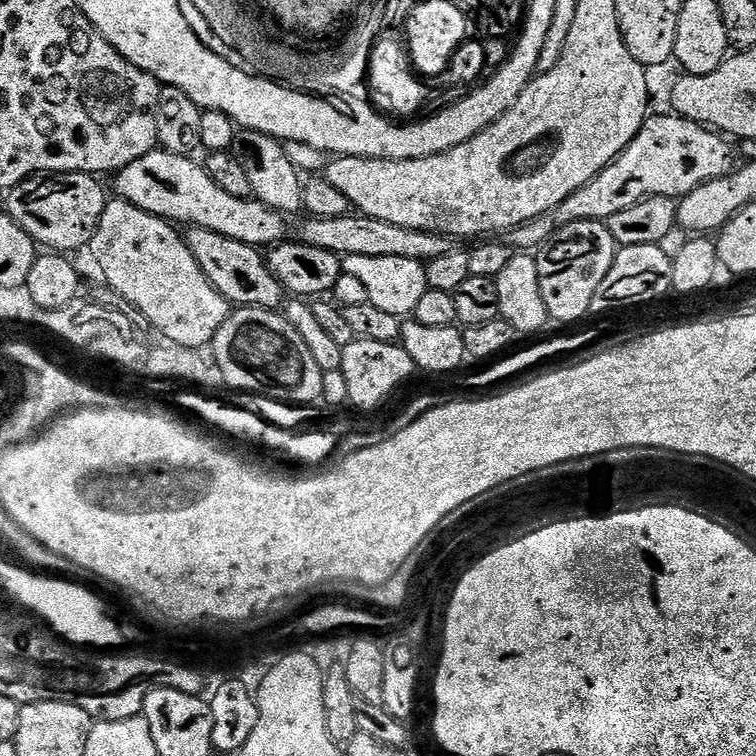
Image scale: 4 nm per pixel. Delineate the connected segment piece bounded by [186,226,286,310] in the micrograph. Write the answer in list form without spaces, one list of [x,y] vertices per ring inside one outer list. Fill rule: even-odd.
[[[195,226],[187,229],[186,239],[198,266],[202,266],[206,278],[210,278],[213,286],[228,299],[229,305],[273,310],[281,307],[286,296],[285,290],[276,275],[269,270],[265,253],[257,245],[238,242],[209,228]]]

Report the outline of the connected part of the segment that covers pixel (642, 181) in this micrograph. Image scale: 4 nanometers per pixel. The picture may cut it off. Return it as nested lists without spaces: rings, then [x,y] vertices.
[[[649,115],[642,130],[632,139],[630,146],[626,146],[622,155],[555,208],[555,223],[561,225],[579,220],[606,222],[618,214],[618,210],[626,210],[626,206],[634,206],[647,196],[679,198],[690,194],[690,190],[702,186],[708,180],[722,178],[733,171],[734,148],[728,145],[731,143],[721,133],[684,116],[667,115]]]

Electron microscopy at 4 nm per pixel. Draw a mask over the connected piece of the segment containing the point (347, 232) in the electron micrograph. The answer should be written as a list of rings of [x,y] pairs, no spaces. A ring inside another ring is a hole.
[[[349,214],[342,218],[305,219],[300,228],[299,243],[330,250],[335,256],[361,256],[362,258],[410,258],[427,262],[452,251],[454,244],[449,237],[426,230],[410,230],[406,226],[394,226],[394,222],[382,222],[363,214]]]

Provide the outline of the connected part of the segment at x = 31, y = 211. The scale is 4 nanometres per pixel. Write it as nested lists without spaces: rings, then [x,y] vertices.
[[[53,172],[24,180],[7,193],[8,215],[30,234],[37,245],[56,254],[73,254],[92,243],[106,203],[104,188],[95,175],[86,172]]]

